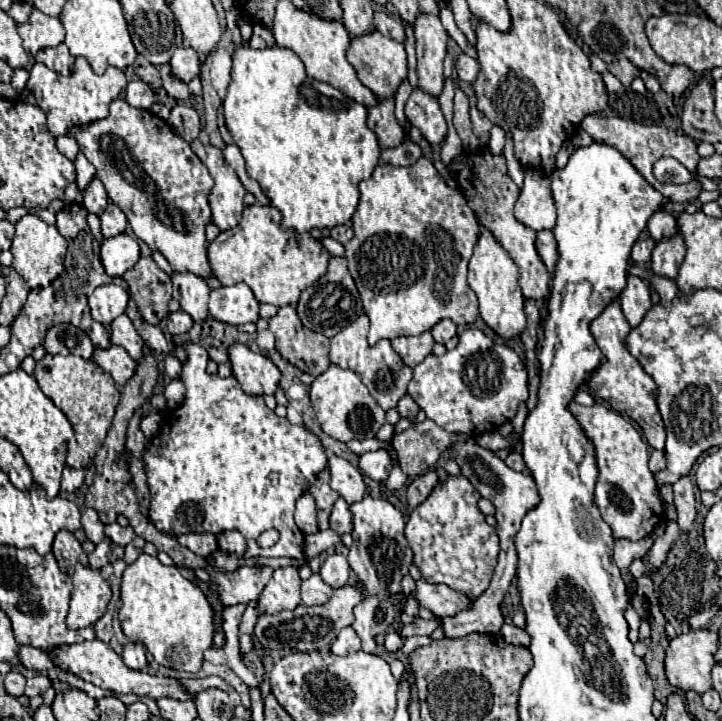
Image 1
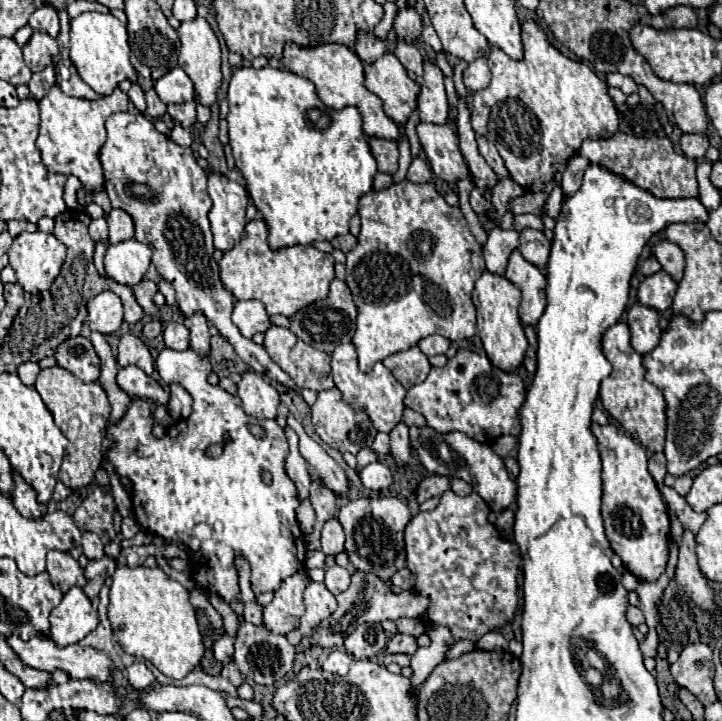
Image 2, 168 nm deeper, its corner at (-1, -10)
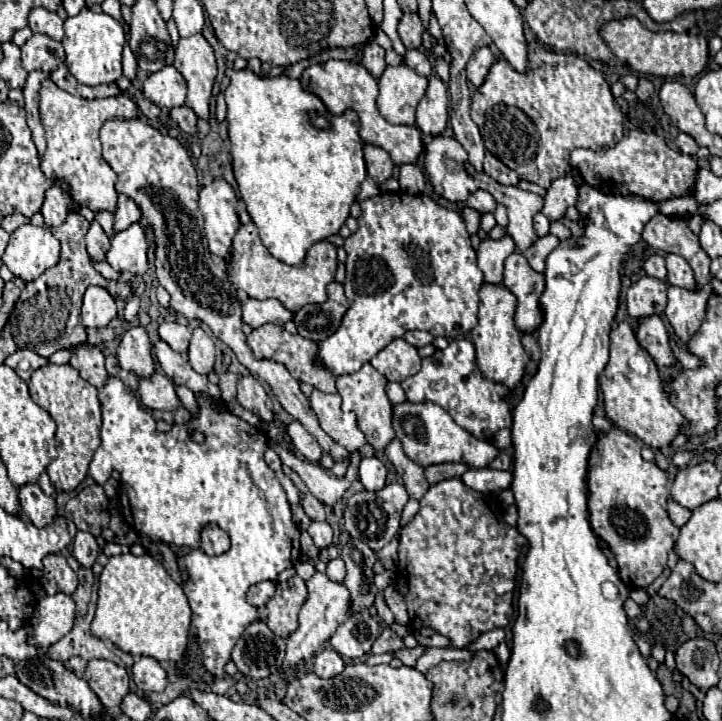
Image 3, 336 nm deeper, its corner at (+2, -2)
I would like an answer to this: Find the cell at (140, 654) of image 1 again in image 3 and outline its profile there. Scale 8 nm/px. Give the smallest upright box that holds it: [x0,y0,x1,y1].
[131,656,167,694]

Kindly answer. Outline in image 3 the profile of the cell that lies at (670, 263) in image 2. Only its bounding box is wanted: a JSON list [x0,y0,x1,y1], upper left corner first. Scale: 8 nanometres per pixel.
[665,254,695,288]

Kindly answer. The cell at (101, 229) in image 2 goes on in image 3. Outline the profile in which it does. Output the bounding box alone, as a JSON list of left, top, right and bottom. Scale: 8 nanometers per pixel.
[87,220,109,260]

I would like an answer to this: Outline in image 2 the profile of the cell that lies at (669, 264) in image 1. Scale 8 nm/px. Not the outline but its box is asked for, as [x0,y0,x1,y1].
[638,270,676,312]

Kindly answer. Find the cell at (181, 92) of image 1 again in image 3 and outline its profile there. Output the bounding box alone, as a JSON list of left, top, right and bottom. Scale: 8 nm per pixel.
[171,106,197,134]

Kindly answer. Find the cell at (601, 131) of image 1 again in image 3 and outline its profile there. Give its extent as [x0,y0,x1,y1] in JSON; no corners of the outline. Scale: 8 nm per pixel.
[571,130,697,202]

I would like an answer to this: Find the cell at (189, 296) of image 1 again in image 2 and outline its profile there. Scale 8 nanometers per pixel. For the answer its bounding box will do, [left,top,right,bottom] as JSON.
[184,314,210,356]

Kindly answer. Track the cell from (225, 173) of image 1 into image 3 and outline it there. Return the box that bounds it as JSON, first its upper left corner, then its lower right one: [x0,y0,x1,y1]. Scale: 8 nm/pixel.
[199,178,239,258]

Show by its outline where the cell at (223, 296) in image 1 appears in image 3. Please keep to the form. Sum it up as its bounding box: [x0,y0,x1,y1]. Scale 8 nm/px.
[241,298,293,328]

